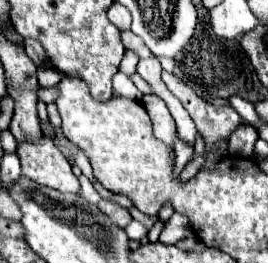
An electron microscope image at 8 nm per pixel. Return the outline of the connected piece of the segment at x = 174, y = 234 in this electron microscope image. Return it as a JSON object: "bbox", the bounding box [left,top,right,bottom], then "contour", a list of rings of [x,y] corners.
{"bbox":[160,212,192,244],"contour":[[[174,212],[174,216],[164,224],[164,230],[160,234],[160,242],[164,244],[176,244],[178,240],[182,238],[188,238],[192,232],[190,232],[190,222],[184,220],[184,216],[178,216]]]}

